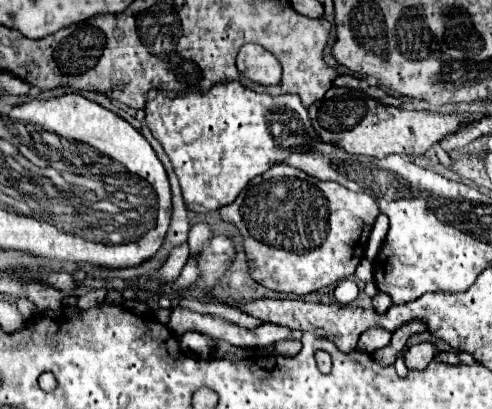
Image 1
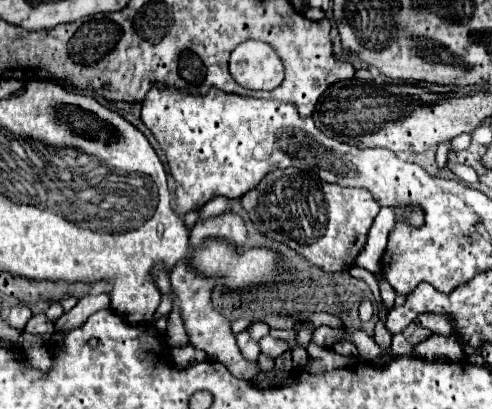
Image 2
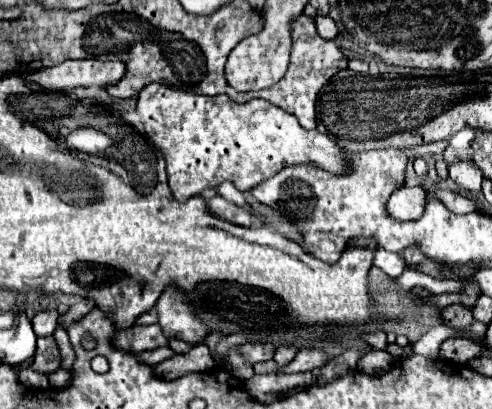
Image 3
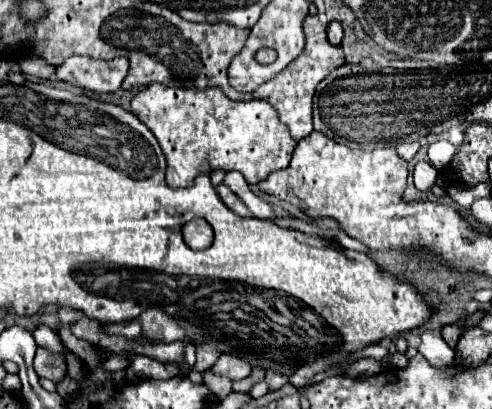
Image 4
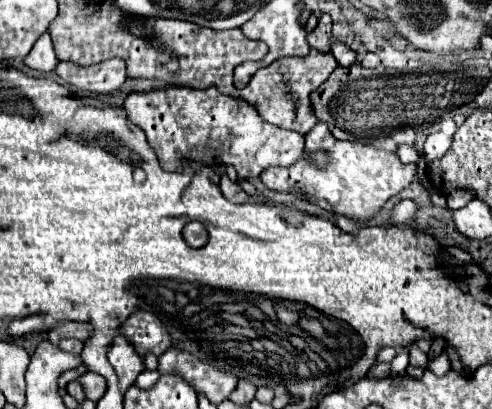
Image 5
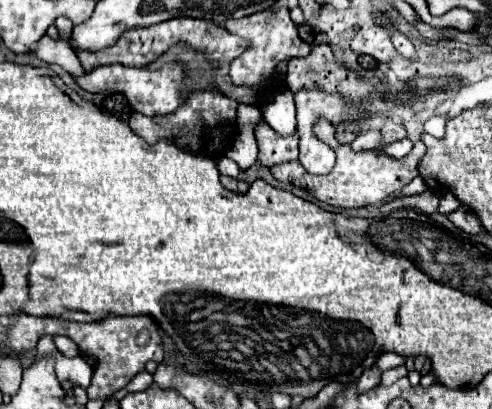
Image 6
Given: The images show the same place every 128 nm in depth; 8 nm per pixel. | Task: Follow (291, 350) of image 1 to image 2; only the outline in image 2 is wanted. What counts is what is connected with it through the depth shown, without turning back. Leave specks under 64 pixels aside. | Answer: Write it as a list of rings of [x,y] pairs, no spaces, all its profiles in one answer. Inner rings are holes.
[[[264,336],[264,338],[260,340],[260,348],[262,348],[262,352],[268,354],[270,358],[278,358],[278,356],[282,356],[282,354],[288,350],[288,344],[286,344],[284,340],[276,340],[276,338],[272,338],[272,336]]]

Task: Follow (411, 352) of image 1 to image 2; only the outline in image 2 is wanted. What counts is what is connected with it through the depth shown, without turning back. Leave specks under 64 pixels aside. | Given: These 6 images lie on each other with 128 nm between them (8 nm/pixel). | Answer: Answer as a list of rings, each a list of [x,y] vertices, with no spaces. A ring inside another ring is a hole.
[[[432,334],[428,340],[418,344],[412,350],[412,356],[424,358],[424,360],[436,360],[436,362],[460,362],[464,358],[462,344],[457,335],[438,336]],[[444,358],[447,360],[440,360]]]

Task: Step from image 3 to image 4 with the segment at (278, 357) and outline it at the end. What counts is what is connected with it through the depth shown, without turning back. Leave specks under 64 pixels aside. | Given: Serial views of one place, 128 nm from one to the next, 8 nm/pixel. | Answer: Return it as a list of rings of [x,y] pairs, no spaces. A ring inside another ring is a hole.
[[[270,370],[270,372],[266,372],[266,382],[268,382],[270,390],[278,390],[288,382],[288,376],[286,374],[276,374],[276,372]]]

